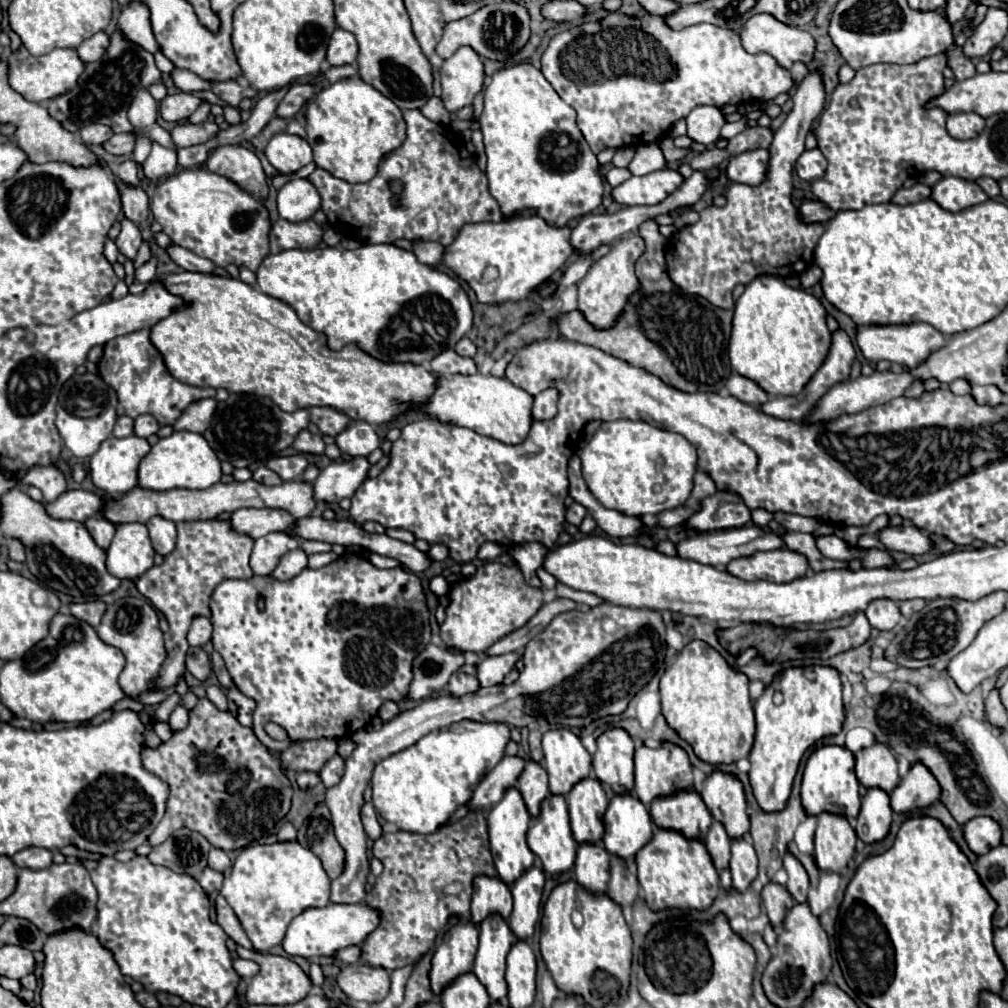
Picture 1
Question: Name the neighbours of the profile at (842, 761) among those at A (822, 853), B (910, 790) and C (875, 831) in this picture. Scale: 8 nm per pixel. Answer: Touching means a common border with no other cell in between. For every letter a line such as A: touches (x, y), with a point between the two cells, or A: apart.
A: touches (835, 813)
B: apart
C: touches (859, 805)

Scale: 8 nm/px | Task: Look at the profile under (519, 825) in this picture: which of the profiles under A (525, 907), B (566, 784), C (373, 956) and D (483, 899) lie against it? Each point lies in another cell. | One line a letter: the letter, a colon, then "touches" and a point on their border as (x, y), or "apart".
A: touches (522, 873)
B: apart
C: touches (489, 845)
D: touches (502, 880)

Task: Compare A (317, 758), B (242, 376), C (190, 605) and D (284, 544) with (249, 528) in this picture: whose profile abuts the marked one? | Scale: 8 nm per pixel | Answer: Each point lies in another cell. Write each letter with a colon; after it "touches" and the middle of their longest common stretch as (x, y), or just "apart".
A: apart
B: apart
C: touches (240, 533)
D: touches (271, 532)

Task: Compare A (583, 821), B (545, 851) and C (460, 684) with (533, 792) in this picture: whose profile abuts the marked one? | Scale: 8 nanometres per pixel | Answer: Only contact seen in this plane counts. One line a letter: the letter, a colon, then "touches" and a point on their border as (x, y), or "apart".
A: apart
B: touches (539, 807)
C: apart

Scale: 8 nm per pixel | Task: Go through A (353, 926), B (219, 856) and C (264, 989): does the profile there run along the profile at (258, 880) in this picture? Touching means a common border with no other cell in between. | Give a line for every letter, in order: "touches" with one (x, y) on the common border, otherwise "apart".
A: touches (298, 915)
B: touches (231, 866)
C: touches (260, 951)

